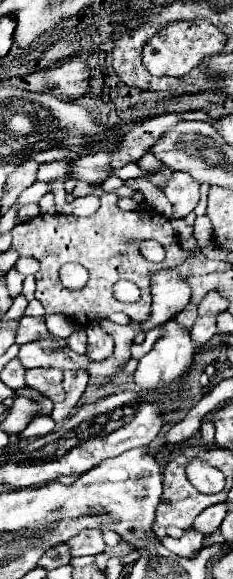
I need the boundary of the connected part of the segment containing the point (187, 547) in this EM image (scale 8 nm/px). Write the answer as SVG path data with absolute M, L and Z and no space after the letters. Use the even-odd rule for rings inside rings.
M188 528L184 530L182 538L160 538L156 536L170 552L174 552L176 556L186 556L186 558L194 558L194 552L200 548L202 540L204 540L204 534L198 532L196 528Z

